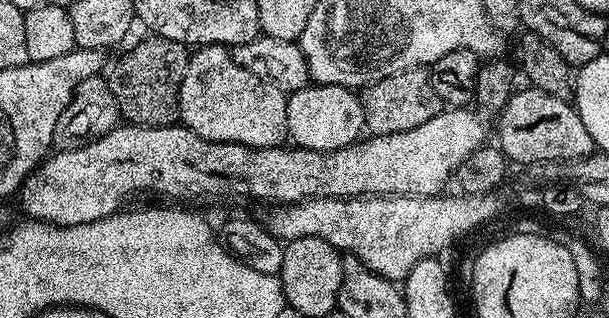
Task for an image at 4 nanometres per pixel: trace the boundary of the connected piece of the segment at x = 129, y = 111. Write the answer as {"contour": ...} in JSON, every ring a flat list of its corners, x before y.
{"contour":[[152,34,146,35,146,40,141,40,113,69,110,67,107,72,107,79,109,82,109,89,111,94,115,98,117,103,117,111,122,117,130,124,142,124,145,128,168,128,170,126,176,125,179,120,179,86,183,82,183,74,187,70,187,62,189,61,191,52,188,47,179,42,175,42,171,38,163,38,162,36,154,36]]}

